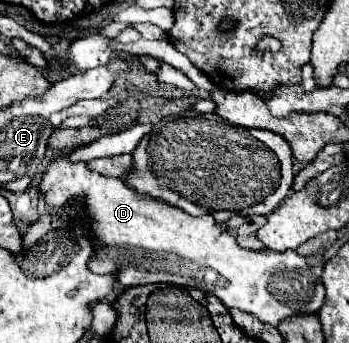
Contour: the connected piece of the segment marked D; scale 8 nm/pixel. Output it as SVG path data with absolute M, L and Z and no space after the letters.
M57 158L47 174L43 176L39 190L47 198L47 206L57 212L67 206L73 198L85 196L85 208L91 216L93 230L93 246L95 256L91 262L91 270L95 274L107 274L119 270L117 284L121 288L133 288L141 284L175 284L185 288L197 288L205 294L217 296L227 308L239 308L261 322L277 326L283 318L293 314L313 314L319 312L325 300L325 288L321 284L323 256L321 258L301 258L295 250L289 252L273 252L273 250L245 250L237 246L233 234L225 232L225 224L217 224L211 214L193 218L179 208L153 200L149 196L137 194L125 186L121 178L101 176L85 168L85 162L71 164L69 158Z

